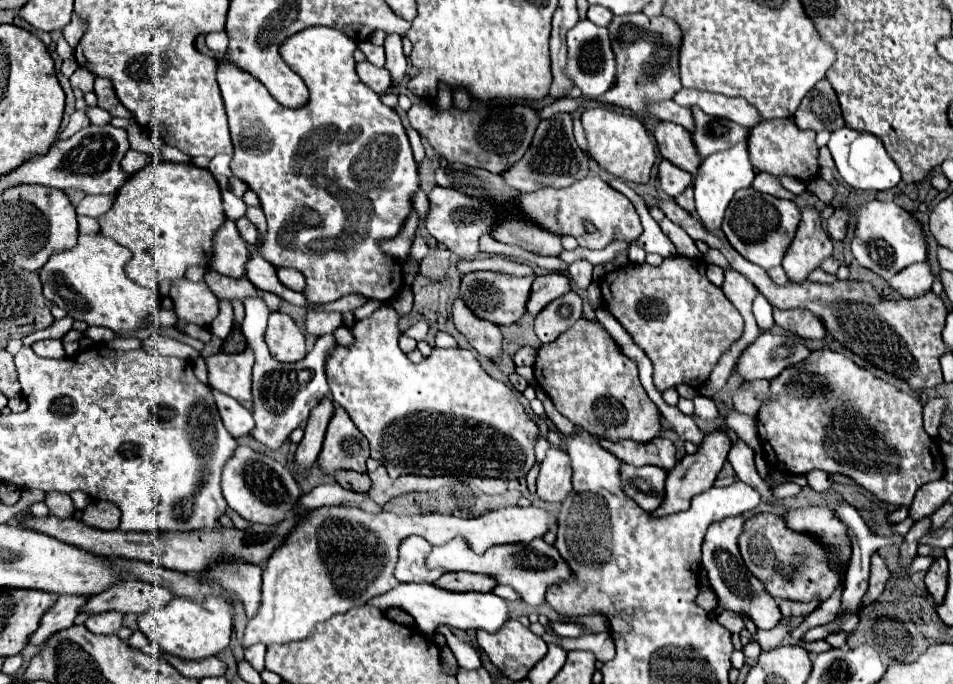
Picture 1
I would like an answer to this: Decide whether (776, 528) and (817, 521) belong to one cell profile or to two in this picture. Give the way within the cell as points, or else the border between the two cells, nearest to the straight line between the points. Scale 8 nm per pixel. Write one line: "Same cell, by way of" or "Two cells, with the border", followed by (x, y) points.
Two cells, with the border (782, 515), (791, 530), (808, 532), (814, 535), (818, 541), (821, 541), (833, 555), (829, 564), (833, 567), (833, 570), (843, 574)

